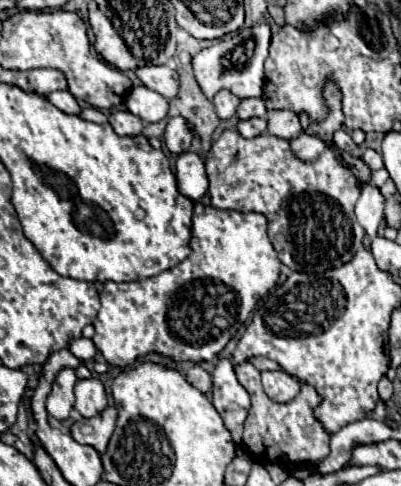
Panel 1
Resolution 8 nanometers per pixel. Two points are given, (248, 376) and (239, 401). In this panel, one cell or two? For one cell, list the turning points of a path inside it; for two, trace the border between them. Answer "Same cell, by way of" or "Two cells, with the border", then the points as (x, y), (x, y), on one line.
Two cells, with the border (234, 366), (234, 371), (240, 385), (243, 385), (244, 389), (248, 391), (251, 399), (251, 407), (246, 420)

